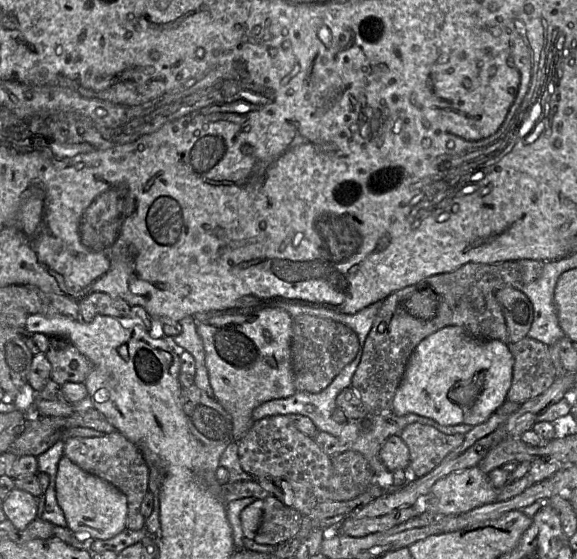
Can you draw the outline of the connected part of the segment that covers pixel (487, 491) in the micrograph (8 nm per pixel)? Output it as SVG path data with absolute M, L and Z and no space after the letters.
M474 466L453 472L438 480L431 488L428 496L429 511L443 516L456 516L489 503L513 498L532 485L532 481L526 476L510 482L501 489L496 489L491 485L488 474L484 473L478 466Z

